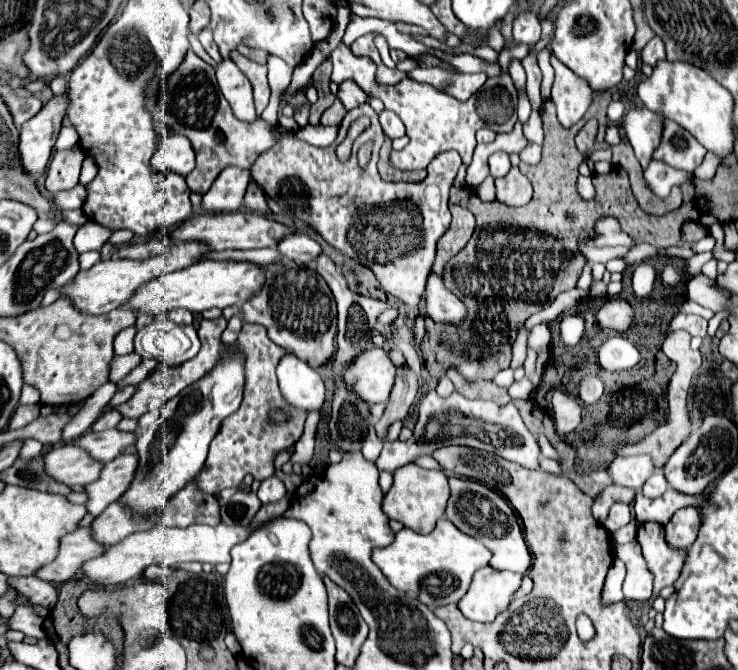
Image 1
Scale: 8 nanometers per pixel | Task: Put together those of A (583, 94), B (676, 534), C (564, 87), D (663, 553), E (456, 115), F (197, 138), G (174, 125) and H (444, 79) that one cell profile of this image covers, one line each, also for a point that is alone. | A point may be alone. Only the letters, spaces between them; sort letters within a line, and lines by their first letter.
A C
B
D
E
F G
H

